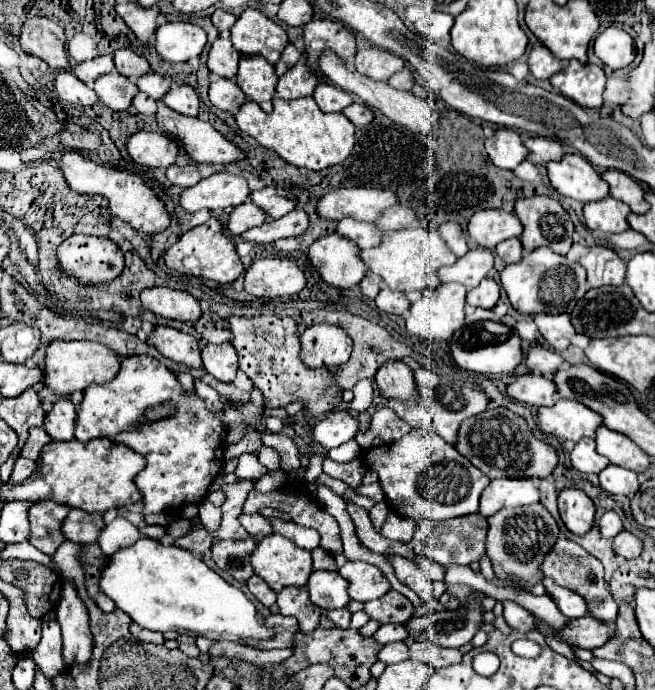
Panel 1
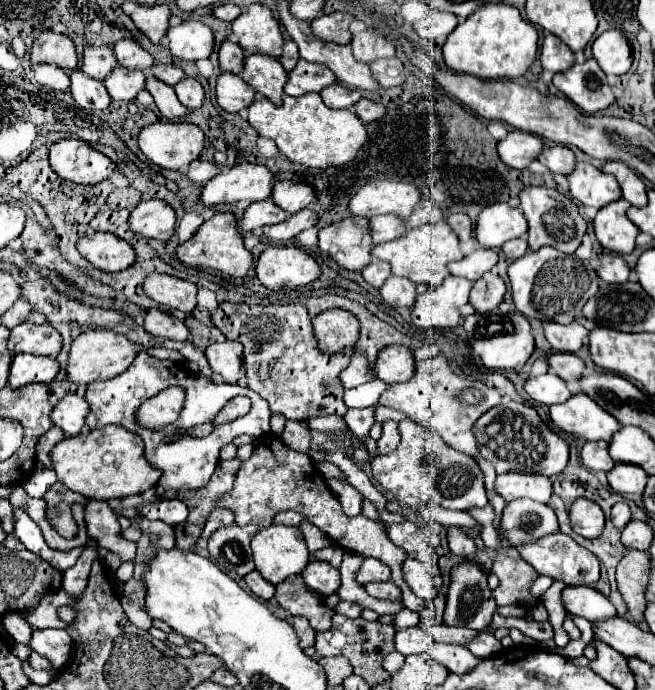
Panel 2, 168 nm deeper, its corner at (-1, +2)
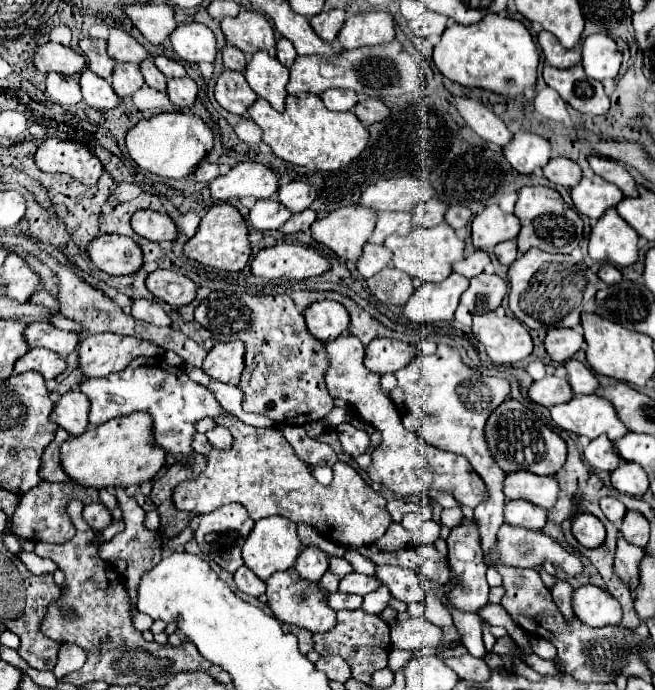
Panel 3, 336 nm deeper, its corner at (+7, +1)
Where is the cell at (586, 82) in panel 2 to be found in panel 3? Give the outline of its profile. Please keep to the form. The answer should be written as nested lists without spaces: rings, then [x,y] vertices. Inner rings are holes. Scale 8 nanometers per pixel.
[[[553,66],[543,68],[543,80],[547,86],[559,92],[559,96],[583,114],[607,114],[609,98],[603,92],[603,84],[589,80],[581,66],[559,70]]]

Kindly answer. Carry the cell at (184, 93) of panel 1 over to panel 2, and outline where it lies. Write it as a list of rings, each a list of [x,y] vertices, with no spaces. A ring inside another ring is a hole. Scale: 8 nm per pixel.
[[[185,77],[183,81],[179,81],[179,83],[175,85],[175,93],[177,93],[179,101],[181,101],[189,111],[199,109],[201,103],[203,103],[203,97],[205,97],[201,83],[199,83],[197,79],[191,79],[191,77]]]

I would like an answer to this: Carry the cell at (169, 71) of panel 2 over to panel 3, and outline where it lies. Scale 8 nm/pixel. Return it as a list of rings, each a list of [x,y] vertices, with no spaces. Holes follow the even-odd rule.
[[[157,56],[157,58],[155,58],[155,64],[157,64],[157,68],[159,68],[167,78],[179,78],[179,76],[185,76],[185,74],[187,74],[187,72],[185,72],[185,66],[183,66],[181,62],[171,60],[171,58],[167,58],[167,56]]]

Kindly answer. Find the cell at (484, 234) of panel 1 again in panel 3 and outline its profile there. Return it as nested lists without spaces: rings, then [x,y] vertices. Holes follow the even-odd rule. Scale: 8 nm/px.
[[[487,206],[471,222],[473,244],[485,252],[493,252],[493,246],[505,240],[515,240],[521,230],[515,214],[505,214],[499,206]]]

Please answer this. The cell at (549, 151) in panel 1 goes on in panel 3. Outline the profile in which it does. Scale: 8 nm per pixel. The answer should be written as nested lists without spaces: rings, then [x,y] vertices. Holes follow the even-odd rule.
[[[553,158],[545,168],[543,174],[559,186],[565,186],[567,190],[571,190],[575,184],[579,184],[579,178],[583,176],[579,164],[575,164],[569,158]]]

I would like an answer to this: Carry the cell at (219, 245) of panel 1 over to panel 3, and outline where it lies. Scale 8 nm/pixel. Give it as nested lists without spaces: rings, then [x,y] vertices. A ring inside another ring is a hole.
[[[213,204],[201,218],[197,234],[185,244],[185,256],[219,270],[243,270],[251,258],[251,244],[241,212],[231,204]]]

